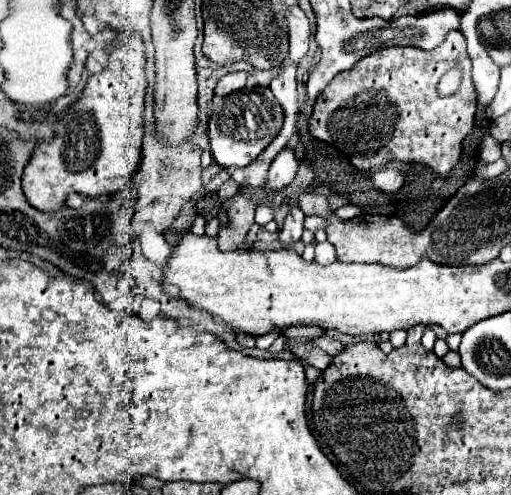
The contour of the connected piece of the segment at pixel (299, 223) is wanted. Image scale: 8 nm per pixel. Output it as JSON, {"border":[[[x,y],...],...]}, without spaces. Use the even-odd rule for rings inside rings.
{"border":[[[297,203],[291,205],[291,213],[287,215],[285,223],[283,223],[283,229],[279,231],[279,241],[285,245],[285,247],[291,247],[295,241],[301,239],[301,233],[303,233],[303,211],[299,209]]]}

